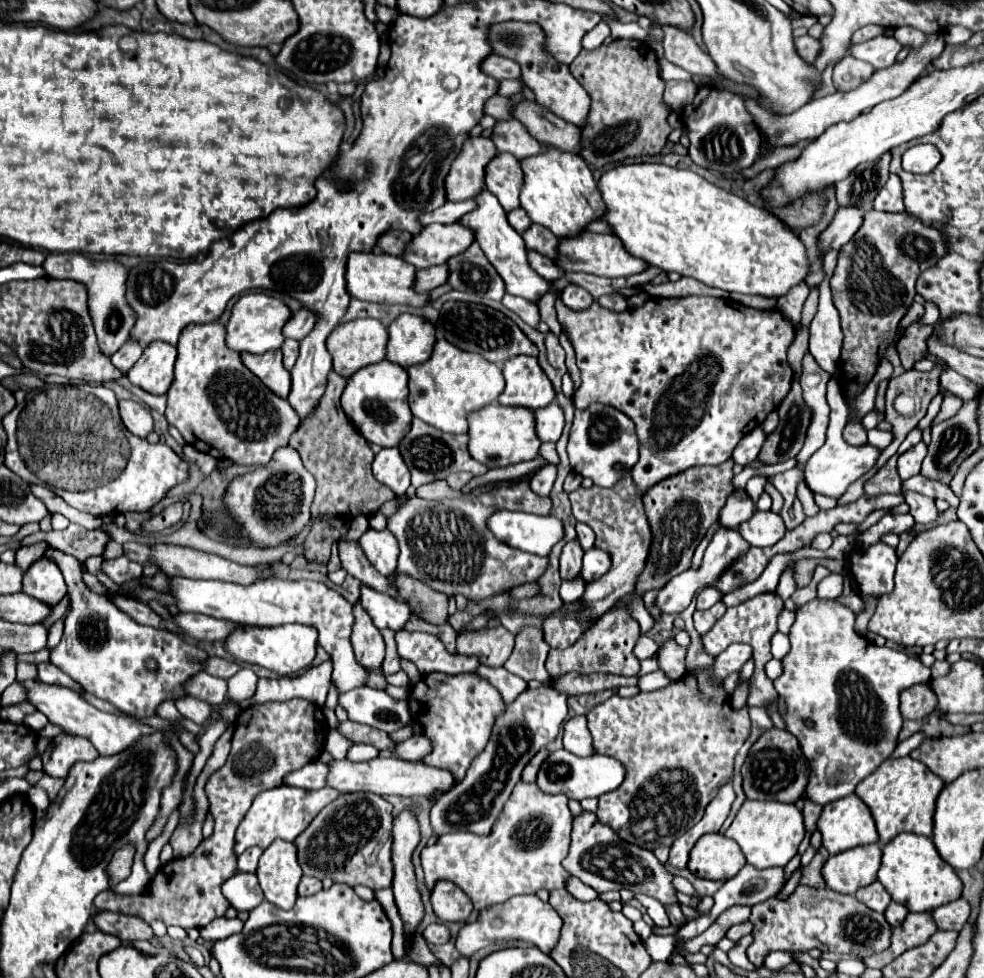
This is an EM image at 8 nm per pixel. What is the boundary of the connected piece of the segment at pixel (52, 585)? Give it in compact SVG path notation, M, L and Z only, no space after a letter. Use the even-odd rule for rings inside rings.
M38 558L26 572L24 572L24 586L22 592L46 602L48 606L56 606L66 596L66 582L50 558Z

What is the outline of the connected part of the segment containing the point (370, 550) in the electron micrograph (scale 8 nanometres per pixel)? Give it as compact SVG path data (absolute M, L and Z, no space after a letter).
M368 528L362 538L358 540L362 550L366 552L368 560L380 574L390 574L396 568L398 560L398 546L396 538L392 538L390 530L372 530Z

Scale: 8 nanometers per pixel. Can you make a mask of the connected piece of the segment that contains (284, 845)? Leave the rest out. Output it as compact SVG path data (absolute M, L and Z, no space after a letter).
M284 840L272 842L260 856L256 876L264 898L282 910L290 910L296 902L296 888L302 878L296 846Z

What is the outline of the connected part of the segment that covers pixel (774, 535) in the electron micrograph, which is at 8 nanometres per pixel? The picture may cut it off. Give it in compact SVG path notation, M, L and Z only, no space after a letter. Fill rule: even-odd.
M754 512L750 520L740 524L740 536L748 540L750 546L774 546L786 532L782 518L776 512Z

